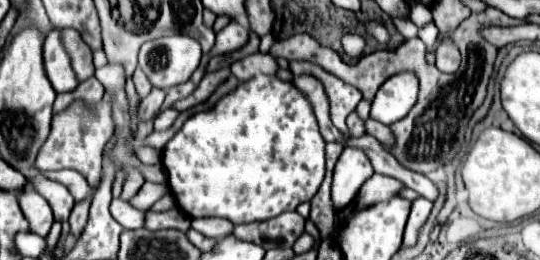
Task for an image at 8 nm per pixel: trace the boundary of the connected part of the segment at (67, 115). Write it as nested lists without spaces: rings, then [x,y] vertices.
[[[107,93],[103,95],[103,101],[99,105],[83,105],[83,101],[77,101],[71,105],[71,109],[65,109],[63,113],[53,115],[53,125],[49,139],[41,147],[35,169],[39,171],[59,171],[59,169],[75,169],[79,171],[91,187],[95,187],[101,179],[101,153],[105,147],[105,141],[111,137],[111,101],[107,101]]]

